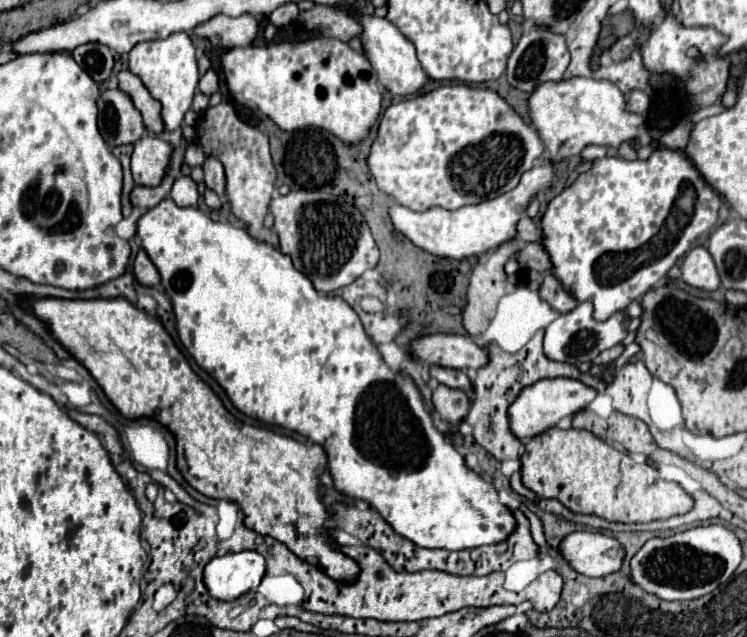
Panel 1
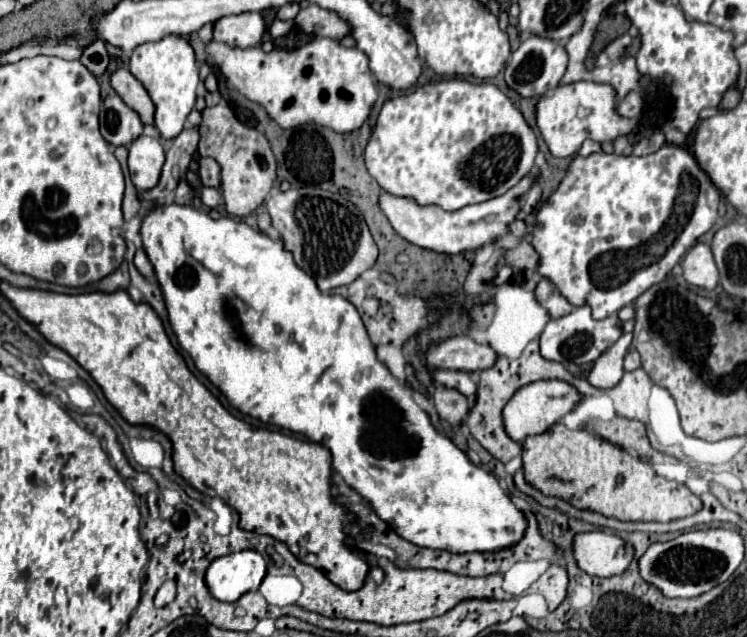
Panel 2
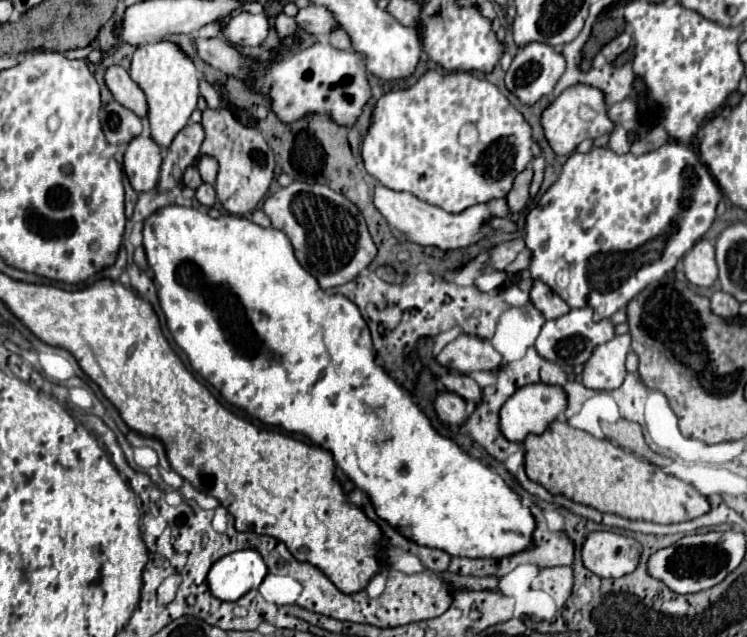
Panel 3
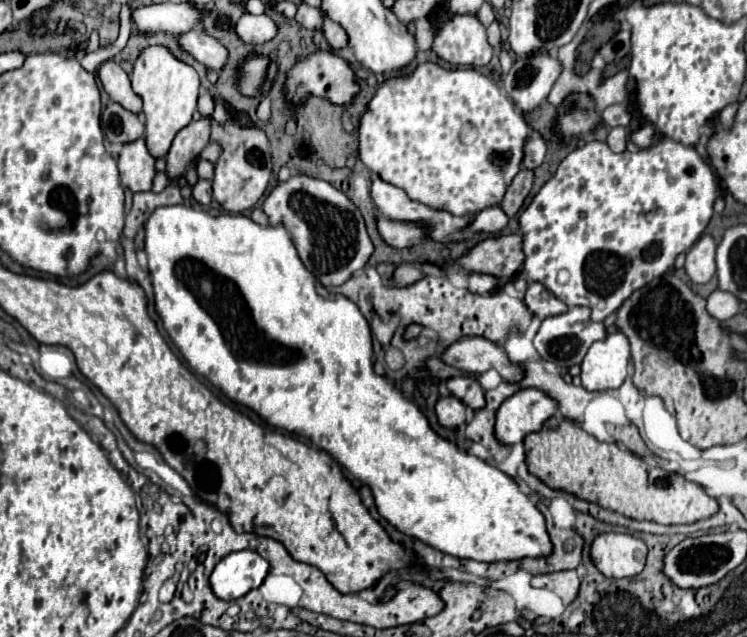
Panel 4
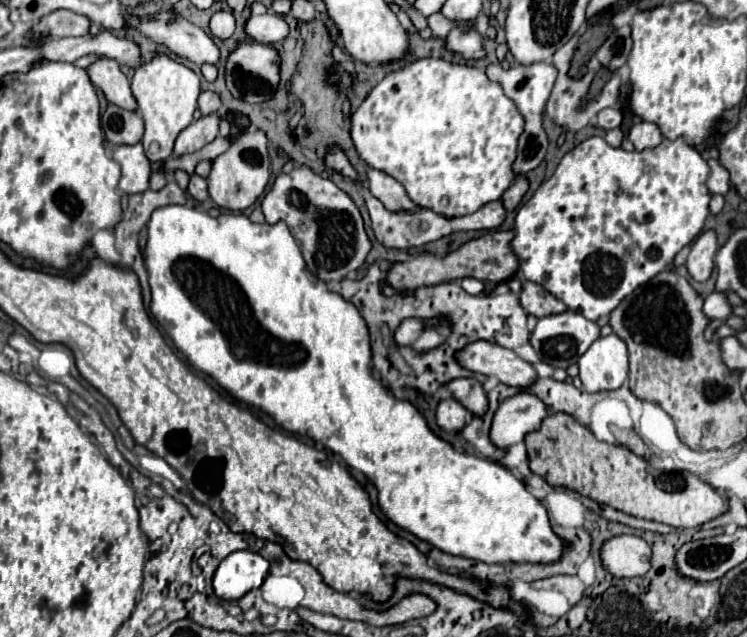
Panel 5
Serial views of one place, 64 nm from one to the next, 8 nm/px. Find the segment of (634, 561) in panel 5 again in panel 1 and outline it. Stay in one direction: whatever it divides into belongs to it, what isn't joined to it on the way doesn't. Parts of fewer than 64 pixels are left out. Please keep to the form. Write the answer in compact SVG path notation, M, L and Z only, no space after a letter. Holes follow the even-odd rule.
M572 532L562 542L562 554L584 576L608 576L622 568L624 548L614 536L602 532Z

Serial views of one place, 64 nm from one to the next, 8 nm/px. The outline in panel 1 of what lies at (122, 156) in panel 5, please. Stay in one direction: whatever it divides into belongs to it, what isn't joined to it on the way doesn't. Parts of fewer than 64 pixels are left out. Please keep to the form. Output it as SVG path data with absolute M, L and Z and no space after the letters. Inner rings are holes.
M142 138L134 142L132 176L136 186L158 186L168 168L172 146L162 138Z

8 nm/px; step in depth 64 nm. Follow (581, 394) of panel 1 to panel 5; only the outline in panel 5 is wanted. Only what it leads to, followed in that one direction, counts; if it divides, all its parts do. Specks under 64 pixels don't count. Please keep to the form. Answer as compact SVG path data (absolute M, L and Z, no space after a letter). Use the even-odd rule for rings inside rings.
M520 392L504 400L492 420L490 428L492 444L498 448L510 448L512 444L522 442L528 432L540 428L540 422L544 420L546 414L548 412L544 404L528 392Z

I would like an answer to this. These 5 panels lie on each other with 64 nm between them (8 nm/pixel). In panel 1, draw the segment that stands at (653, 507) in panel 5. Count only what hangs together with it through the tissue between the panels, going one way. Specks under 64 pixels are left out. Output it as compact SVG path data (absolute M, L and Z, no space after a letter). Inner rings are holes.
M554 426L530 438L520 460L524 484L528 484L528 488L532 488L538 496L560 500L566 508L572 508L572 512L592 512L612 522L652 522L680 516L694 508L694 498L680 484L660 478L656 468L652 468L650 464L634 462L628 454L618 452L588 430L562 430Z

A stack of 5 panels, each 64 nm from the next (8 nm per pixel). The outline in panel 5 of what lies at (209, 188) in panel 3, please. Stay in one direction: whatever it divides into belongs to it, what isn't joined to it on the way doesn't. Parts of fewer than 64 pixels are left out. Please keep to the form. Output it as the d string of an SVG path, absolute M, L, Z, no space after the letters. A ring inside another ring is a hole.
M192 174L190 176L190 184L188 184L188 194L192 196L192 198L196 198L196 200L206 200L208 198L208 192L206 192L206 180L204 178L200 178L200 176L196 176L196 174Z

